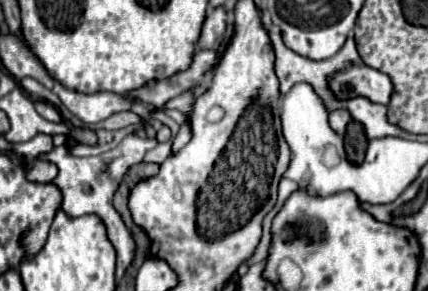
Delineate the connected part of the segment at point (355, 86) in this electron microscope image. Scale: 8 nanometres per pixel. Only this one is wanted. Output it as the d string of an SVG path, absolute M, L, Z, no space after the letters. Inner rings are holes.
M351 65L345 71L335 73L329 79L329 85L339 99L351 99L363 95L373 103L383 105L389 103L393 93L393 83L389 81L389 75L371 69L367 65Z

